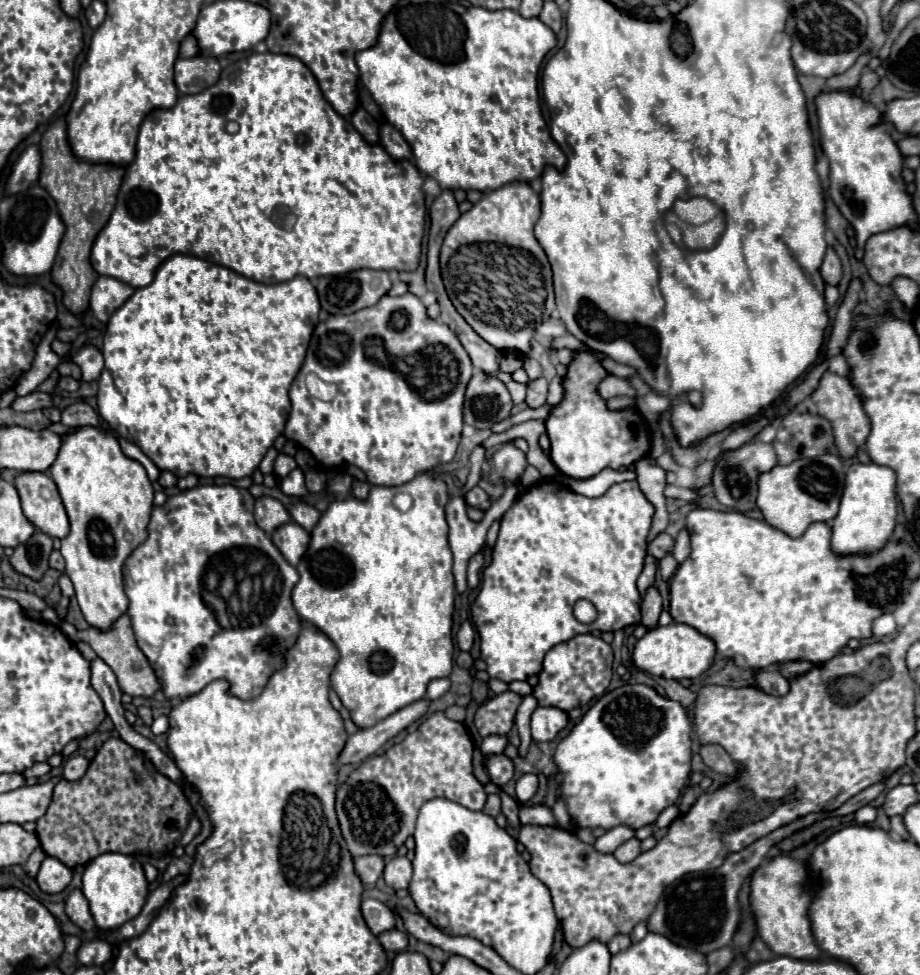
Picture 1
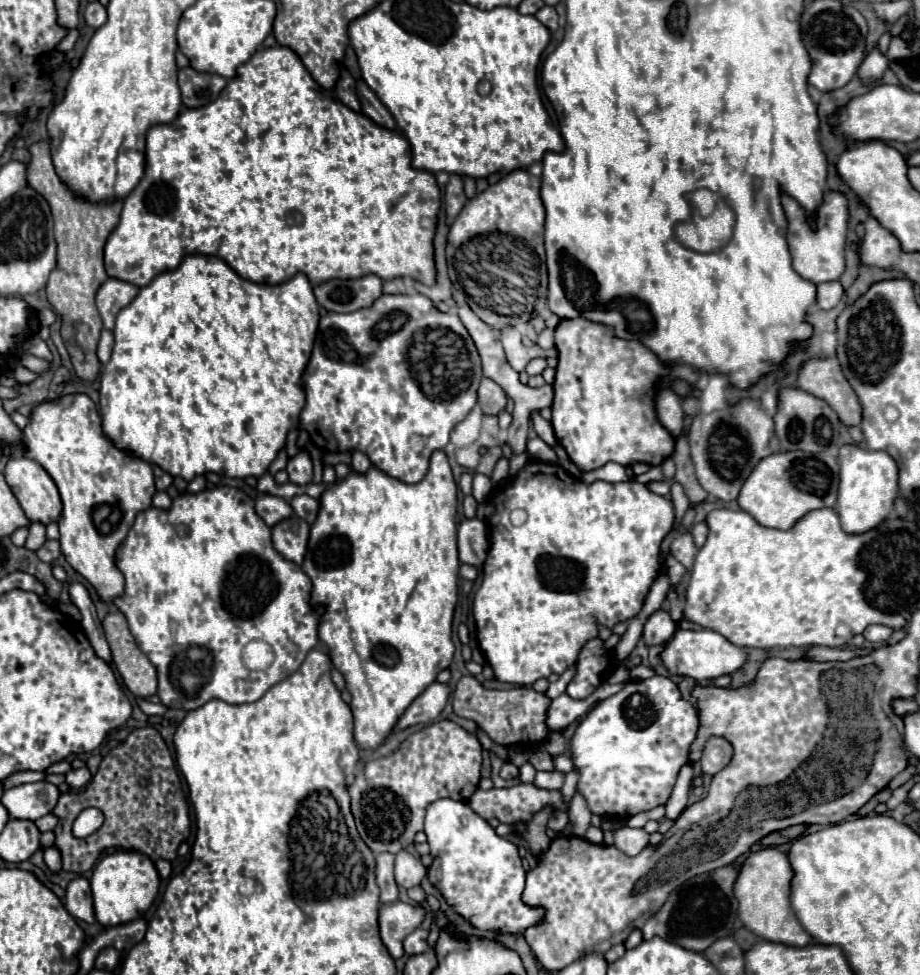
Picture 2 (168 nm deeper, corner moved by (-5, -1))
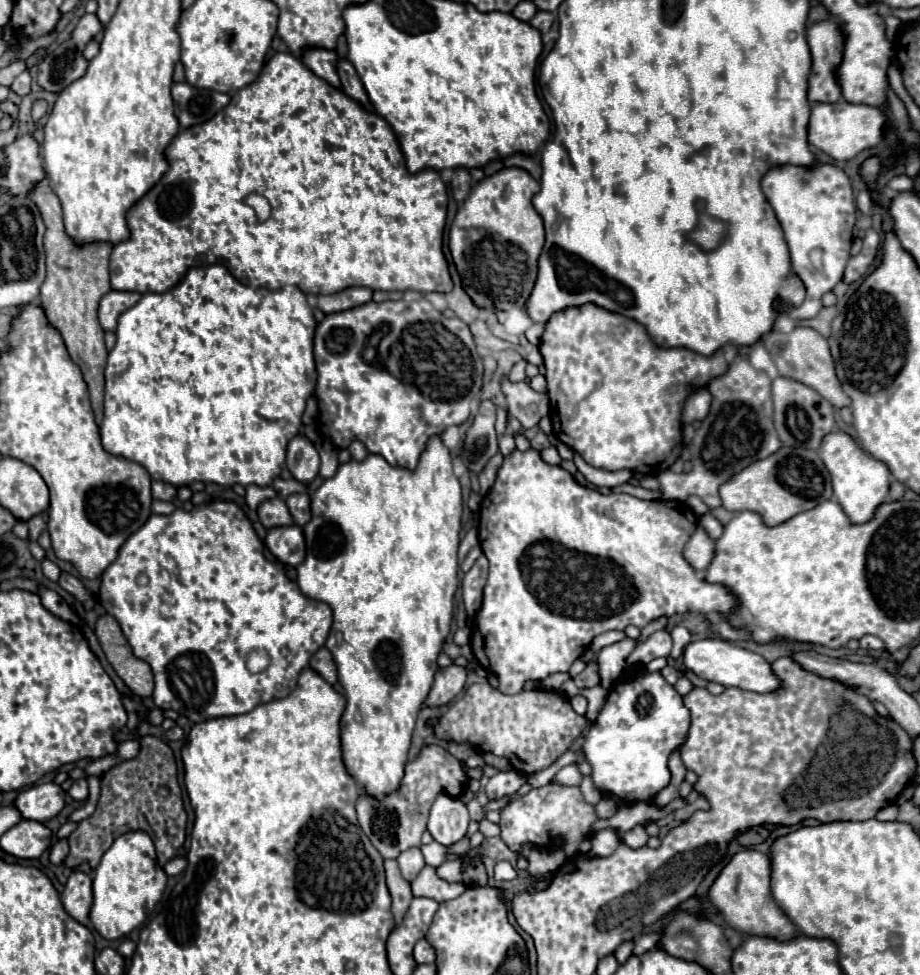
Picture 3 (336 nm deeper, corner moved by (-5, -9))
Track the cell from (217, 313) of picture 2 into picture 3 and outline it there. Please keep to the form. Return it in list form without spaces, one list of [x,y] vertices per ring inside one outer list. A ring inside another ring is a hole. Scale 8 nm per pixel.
[[[211,265],[207,269],[195,267],[189,269],[185,279],[165,291],[165,293],[145,293],[143,299],[129,311],[119,317],[119,327],[115,331],[117,343],[109,353],[105,367],[105,421],[101,423],[101,443],[103,449],[111,455],[123,457],[127,461],[143,465],[155,481],[165,481],[175,487],[189,485],[193,481],[213,481],[219,485],[269,485],[281,471],[285,463],[287,443],[301,429],[301,415],[309,395],[315,391],[317,371],[313,361],[313,335],[315,335],[315,317],[313,309],[307,303],[307,297],[297,287],[285,287],[279,291],[253,289],[239,283],[223,265]]]

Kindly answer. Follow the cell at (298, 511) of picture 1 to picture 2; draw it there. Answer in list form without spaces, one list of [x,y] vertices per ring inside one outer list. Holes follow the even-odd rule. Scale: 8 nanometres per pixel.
[[[295,495],[295,497],[291,499],[291,507],[293,507],[293,511],[295,511],[297,517],[313,523],[315,517],[317,517],[319,501],[313,499],[313,497],[309,497],[309,495]]]

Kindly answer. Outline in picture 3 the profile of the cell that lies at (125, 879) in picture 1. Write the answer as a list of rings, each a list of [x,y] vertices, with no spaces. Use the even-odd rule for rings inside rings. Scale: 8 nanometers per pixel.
[[[125,833],[103,855],[93,877],[91,923],[105,939],[119,939],[139,927],[159,903],[165,891],[167,875],[157,865],[153,841],[147,833]]]

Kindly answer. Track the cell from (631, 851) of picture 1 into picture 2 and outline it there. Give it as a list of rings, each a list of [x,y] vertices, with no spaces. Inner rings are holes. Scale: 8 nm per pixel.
[[[621,825],[615,831],[615,847],[621,849],[625,855],[637,855],[649,843],[649,833],[645,829],[631,829]]]

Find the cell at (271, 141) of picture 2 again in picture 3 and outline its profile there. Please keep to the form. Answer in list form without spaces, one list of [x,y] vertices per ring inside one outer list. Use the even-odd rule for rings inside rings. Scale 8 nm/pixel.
[[[275,53],[261,69],[259,77],[239,89],[229,105],[221,109],[213,119],[193,125],[187,129],[181,129],[173,141],[165,149],[165,159],[169,163],[167,173],[143,195],[127,213],[127,227],[129,227],[129,239],[117,243],[111,251],[109,271],[111,271],[111,289],[119,291],[137,291],[137,293],[163,293],[169,291],[173,285],[177,285],[185,271],[191,267],[209,267],[215,263],[225,265],[233,277],[239,281],[251,285],[251,287],[263,287],[263,289],[283,289],[287,285],[295,285],[303,289],[303,293],[313,295],[329,295],[337,293],[347,287],[369,287],[369,289],[381,289],[381,291],[421,291],[421,293],[449,293],[453,289],[449,267],[443,255],[443,227],[445,227],[445,215],[447,215],[447,187],[441,181],[437,171],[423,171],[417,175],[411,175],[405,167],[405,157],[401,153],[399,141],[389,127],[389,123],[363,109],[347,97],[343,91],[333,89],[331,85],[325,85],[309,67],[303,65],[301,59],[297,59],[291,53]],[[257,193],[263,195],[271,205],[271,217],[267,221],[257,221],[253,209],[245,205],[245,197]]]

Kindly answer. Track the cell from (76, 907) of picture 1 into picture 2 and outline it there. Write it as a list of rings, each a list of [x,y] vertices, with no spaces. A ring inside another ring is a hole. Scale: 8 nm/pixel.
[[[77,877],[67,885],[65,909],[79,921],[95,923],[93,897],[91,897],[91,889],[89,889],[89,881],[85,877]]]

